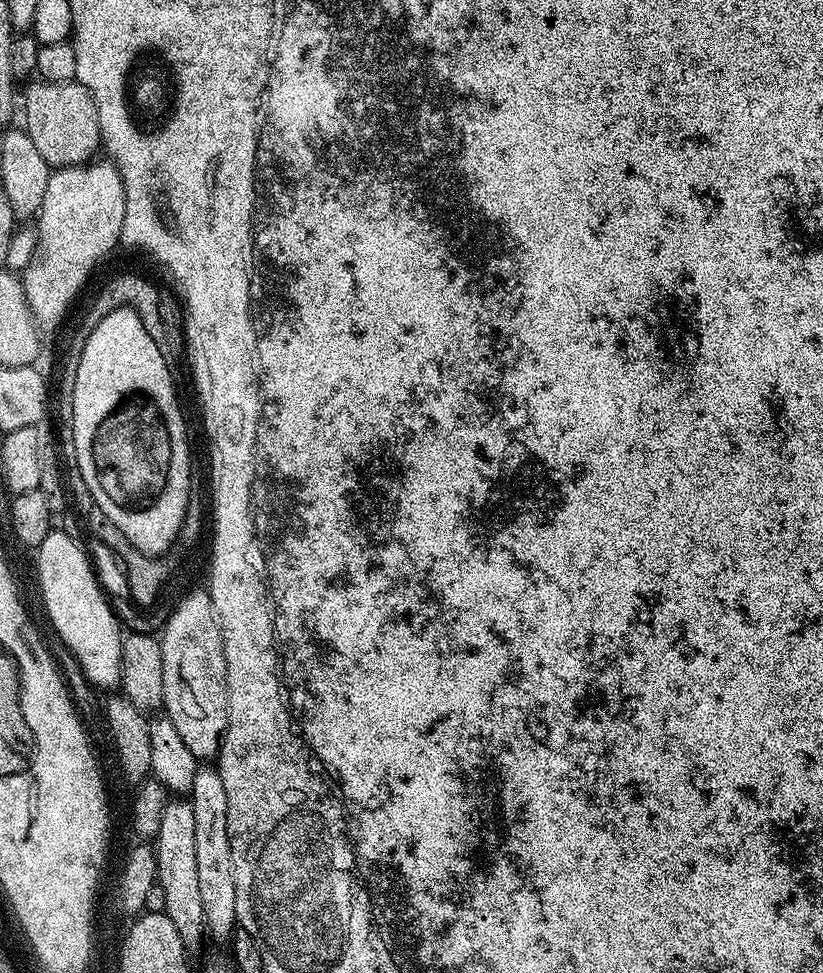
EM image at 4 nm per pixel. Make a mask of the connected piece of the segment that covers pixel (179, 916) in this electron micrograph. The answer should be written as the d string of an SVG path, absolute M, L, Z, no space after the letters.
M172 798L162 814L162 827L154 838L156 850L156 878L162 886L166 898L164 912L174 922L178 935L182 938L184 949L196 954L200 943L206 940L202 897L198 887L198 866L196 864L196 844L194 843L194 810L191 799Z

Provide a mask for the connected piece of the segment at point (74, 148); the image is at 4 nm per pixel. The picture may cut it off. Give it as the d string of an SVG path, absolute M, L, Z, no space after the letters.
M39 78L33 79L28 85L29 88L22 92L22 124L30 134L34 147L40 151L42 158L46 158L49 169L89 163L101 147L98 106L90 90L79 82L59 84Z

